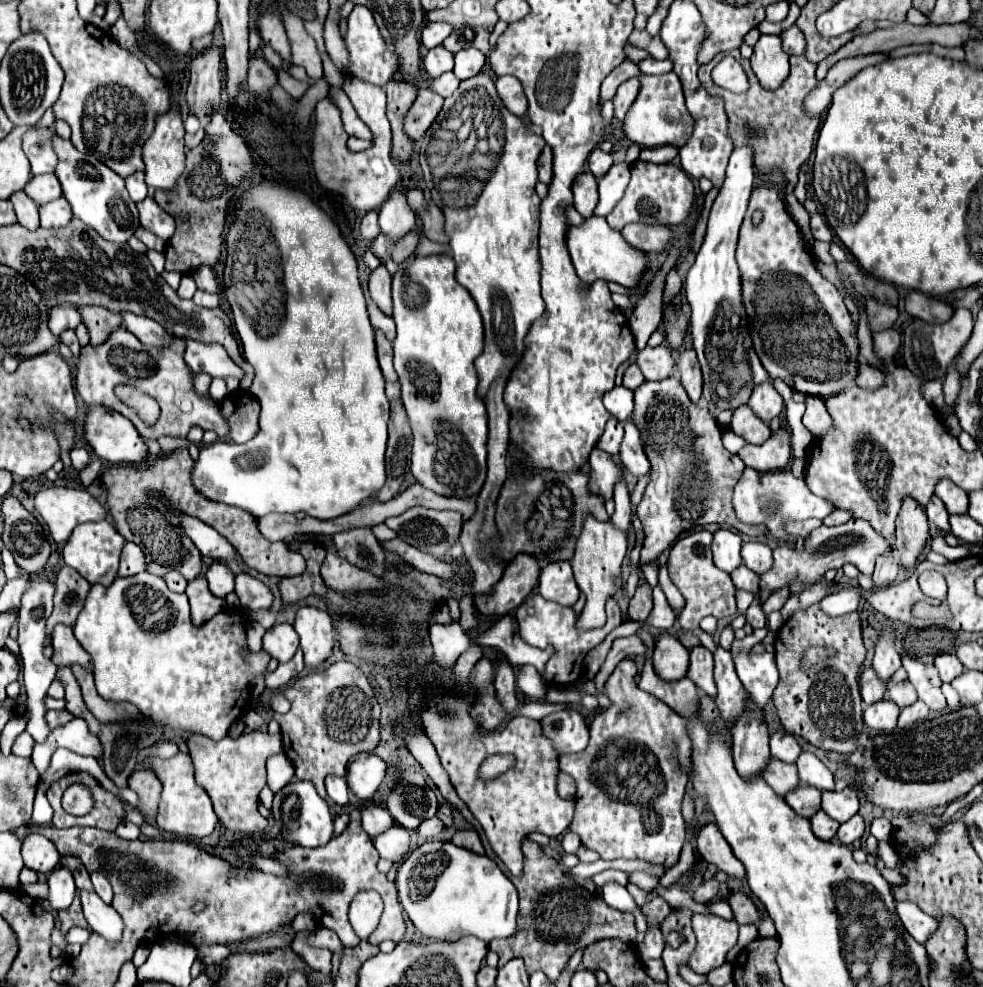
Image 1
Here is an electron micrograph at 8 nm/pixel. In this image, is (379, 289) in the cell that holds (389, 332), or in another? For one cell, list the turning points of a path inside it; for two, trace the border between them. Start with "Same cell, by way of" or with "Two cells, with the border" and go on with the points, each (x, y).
Two cells, with the border (370, 302), (376, 303), (376, 306), (378, 306), (378, 308), (386, 316), (391, 316)

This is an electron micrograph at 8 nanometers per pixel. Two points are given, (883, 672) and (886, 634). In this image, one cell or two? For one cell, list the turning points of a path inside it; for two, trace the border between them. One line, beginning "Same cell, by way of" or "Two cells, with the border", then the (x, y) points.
Same cell, by way of (888, 653)

